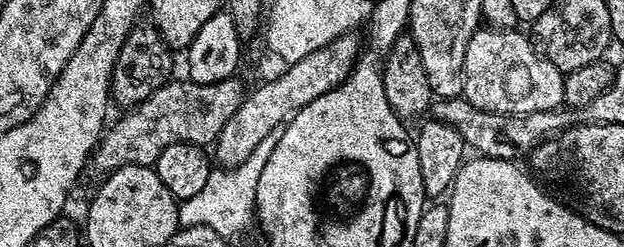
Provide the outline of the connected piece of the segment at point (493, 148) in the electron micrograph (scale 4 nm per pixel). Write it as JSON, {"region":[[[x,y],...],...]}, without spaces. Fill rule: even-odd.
{"region":[[[465,97],[441,98],[431,106],[430,117],[436,122],[449,124],[449,128],[457,128],[461,132],[464,143],[475,149],[476,155],[484,158],[505,158],[519,160],[519,157],[530,155],[535,147],[540,146],[546,138],[553,138],[563,133],[573,124],[572,111],[567,108],[546,110],[545,112],[529,112],[528,114],[502,114],[501,112],[485,112],[481,108],[473,108]]]}

